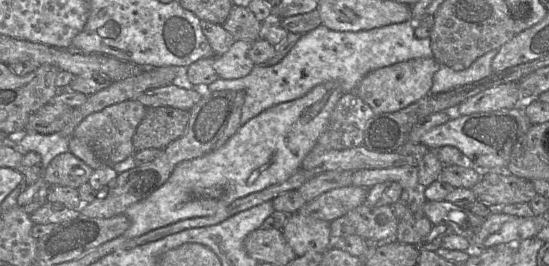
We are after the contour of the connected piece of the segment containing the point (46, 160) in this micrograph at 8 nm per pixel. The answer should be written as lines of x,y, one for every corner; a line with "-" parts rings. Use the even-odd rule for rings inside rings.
22,130
17,132
21,134
20,141
20,153
22,155
26,154
29,151
34,151
41,156
41,169
44,170
53,158
59,154
69,151
68,137
64,136
62,132
56,132
53,134
40,134
36,132
30,132

